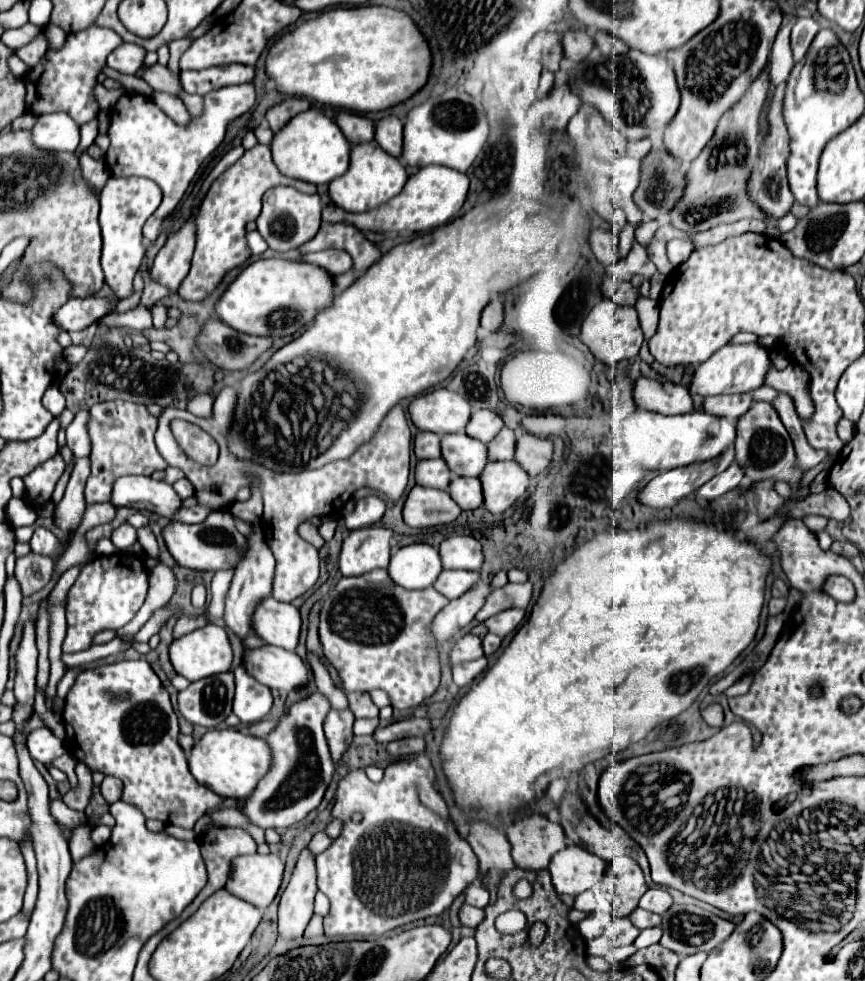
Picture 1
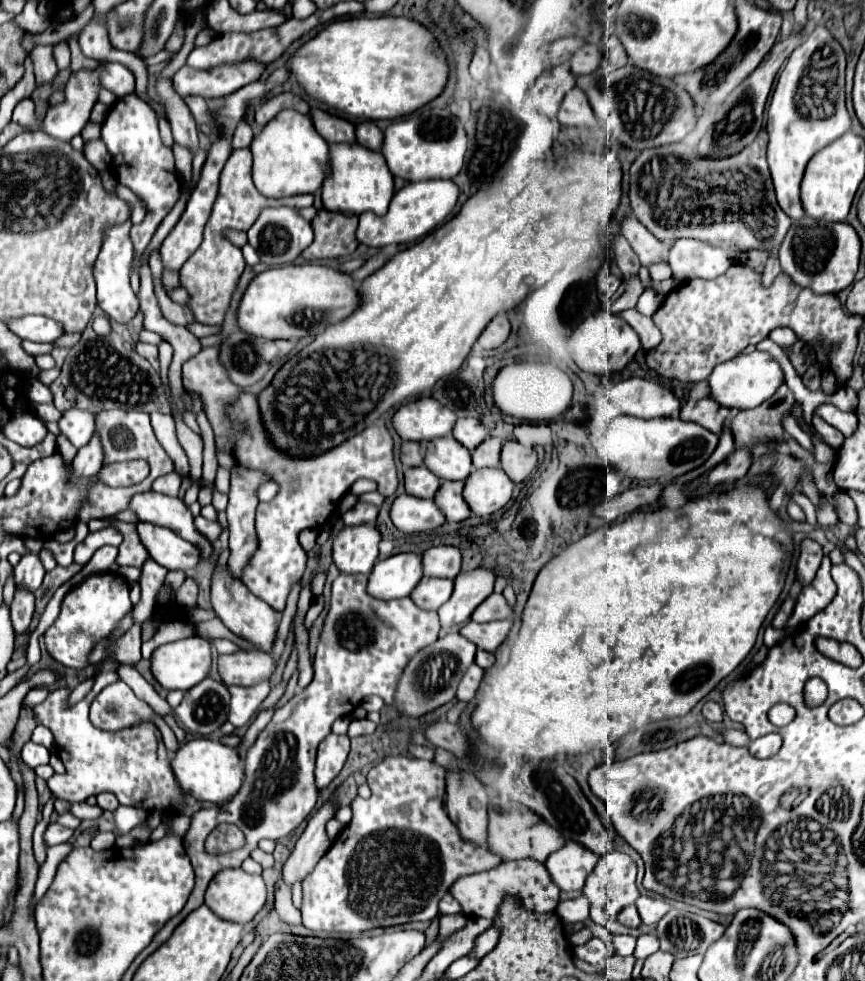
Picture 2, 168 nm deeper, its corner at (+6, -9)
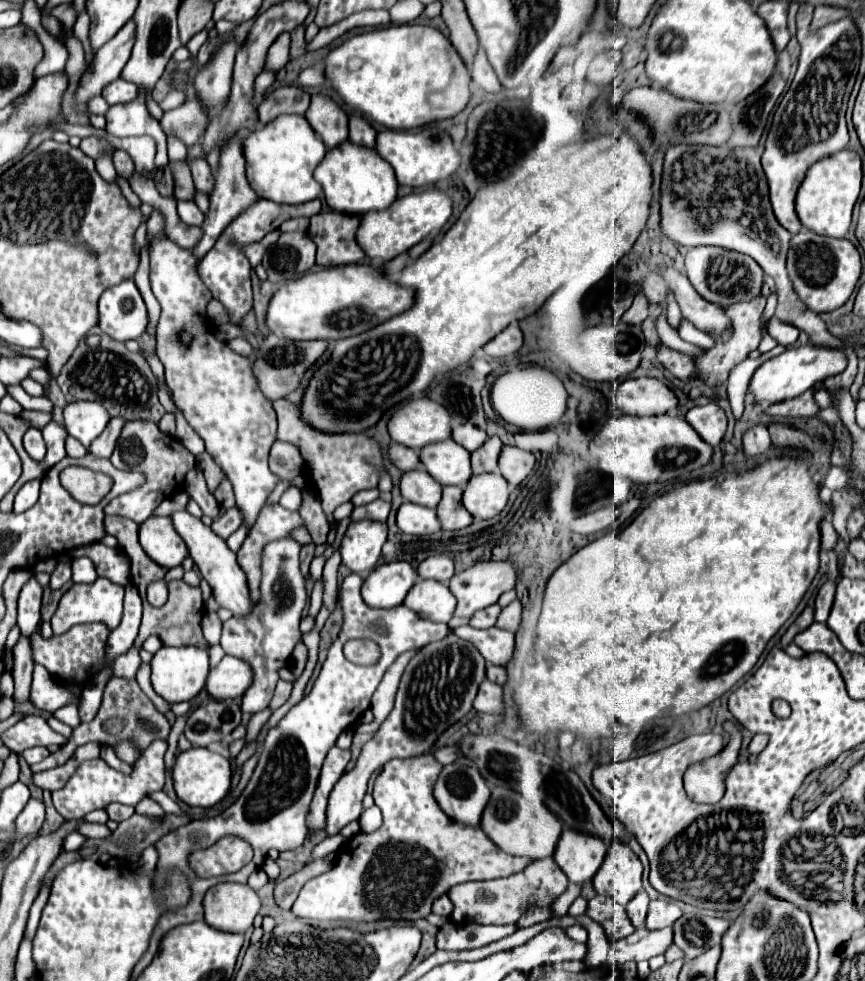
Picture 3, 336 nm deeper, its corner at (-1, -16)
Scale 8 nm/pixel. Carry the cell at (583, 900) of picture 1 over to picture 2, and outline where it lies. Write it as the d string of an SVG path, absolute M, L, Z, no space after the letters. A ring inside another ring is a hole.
M581 895L581 897L575 897L575 899L567 899L567 901L561 901L555 909L557 915L561 915L561 921L563 923L579 923L579 921L585 921L589 919L589 901Z

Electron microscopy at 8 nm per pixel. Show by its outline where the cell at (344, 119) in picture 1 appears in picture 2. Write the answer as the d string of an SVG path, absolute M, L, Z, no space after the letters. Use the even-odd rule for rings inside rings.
M311 109L311 119L317 133L327 143L353 143L355 141L355 127L337 115L331 115L323 109Z

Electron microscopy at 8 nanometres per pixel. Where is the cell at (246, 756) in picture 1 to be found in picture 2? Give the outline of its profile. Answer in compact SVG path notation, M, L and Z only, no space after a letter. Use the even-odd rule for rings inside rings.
M205 737L191 739L183 743L175 757L171 759L171 767L175 773L175 779L183 793L199 799L199 801L211 801L211 803L227 803L229 797L233 797L241 783L243 783L243 765L239 759L237 749L227 747L219 741L211 741Z

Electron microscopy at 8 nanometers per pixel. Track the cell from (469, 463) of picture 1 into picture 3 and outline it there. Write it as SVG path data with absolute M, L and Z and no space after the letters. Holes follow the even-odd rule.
M452 438L440 444L428 444L420 450L420 460L426 466L428 474L442 486L454 484L464 488L472 478L470 454L466 448L460 448Z

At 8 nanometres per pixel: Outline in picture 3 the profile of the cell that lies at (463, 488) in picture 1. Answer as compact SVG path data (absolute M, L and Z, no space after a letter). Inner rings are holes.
M446 486L442 490L442 500L438 504L438 518L442 530L458 530L472 524L470 512L462 506L462 488Z

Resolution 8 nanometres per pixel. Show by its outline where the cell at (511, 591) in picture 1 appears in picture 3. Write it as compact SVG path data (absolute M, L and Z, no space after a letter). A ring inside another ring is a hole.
M492 604L492 606L476 612L476 614L470 618L470 624L476 626L476 628L492 628L492 626L496 626L496 620L498 620L500 612L502 612L500 604Z

